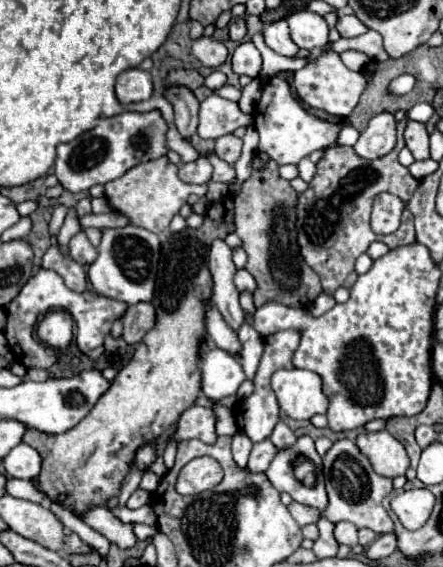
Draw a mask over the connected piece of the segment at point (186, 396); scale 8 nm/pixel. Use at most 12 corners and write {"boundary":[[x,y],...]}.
{"boundary":[[233,201],[161,253],[155,327],[61,435],[27,429],[37,489],[83,517],[117,497],[201,389],[209,245]]}

